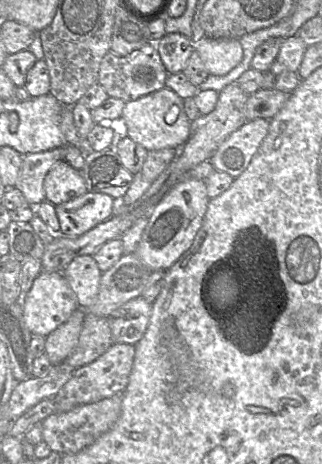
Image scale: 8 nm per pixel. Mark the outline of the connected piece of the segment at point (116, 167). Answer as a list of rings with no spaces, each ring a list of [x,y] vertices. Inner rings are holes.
[[[115,146],[85,154],[82,176],[88,192],[107,194],[117,202],[121,202],[134,178],[123,166]]]

